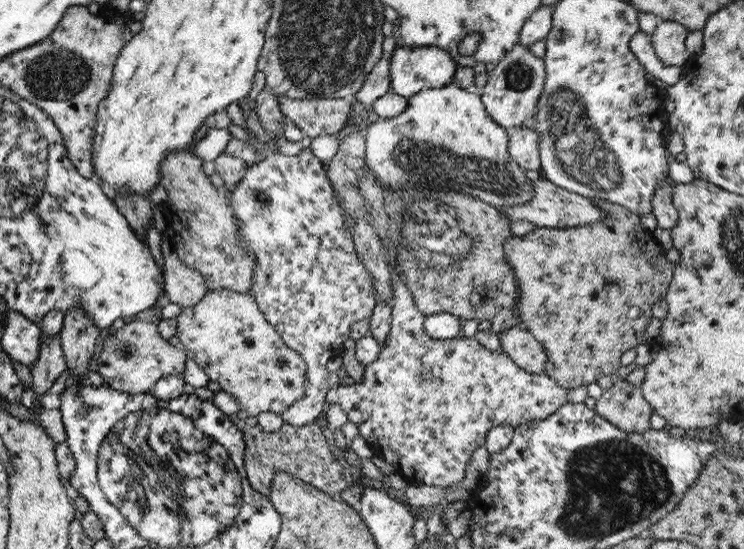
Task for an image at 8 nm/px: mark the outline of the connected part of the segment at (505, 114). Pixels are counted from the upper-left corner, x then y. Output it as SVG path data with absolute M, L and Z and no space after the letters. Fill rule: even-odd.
M517 42L487 75L487 82L478 94L489 119L503 129L525 125L525 121L531 118L543 89L545 72L542 58L535 58L528 47Z

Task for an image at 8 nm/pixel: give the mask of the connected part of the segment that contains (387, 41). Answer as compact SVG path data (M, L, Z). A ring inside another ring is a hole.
M393 35L384 37L381 57L379 57L377 65L373 66L373 69L365 76L363 85L351 96L351 100L357 100L363 104L363 107L369 107L376 98L390 91L389 58L391 58L395 46Z

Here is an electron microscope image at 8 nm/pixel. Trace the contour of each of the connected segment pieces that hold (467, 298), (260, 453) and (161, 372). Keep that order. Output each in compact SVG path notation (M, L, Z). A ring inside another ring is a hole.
M364 164L362 174L357 179L357 190L363 196L368 208L371 223L377 231L380 241L385 244L386 263L395 263L400 277L410 290L414 303L419 312L424 315L431 313L447 312L459 320L487 320L491 323L490 329L495 334L511 326L522 327L521 321L514 314L516 305L517 287L513 271L506 261L502 246L511 236L509 223L504 216L498 213L497 207L481 202L478 198L455 193L440 191L430 194L429 191L409 189L405 191L385 191L377 185L373 173ZM389 246L401 246L401 262L389 262L397 256L389 256Z
M314 422L305 426L282 423L281 428L275 432L267 432L256 424L251 428L246 427L242 435L246 445L243 450L243 469L245 469L247 483L267 498L270 495L270 483L276 470L288 472L293 478L306 482L331 497L337 497L342 490L353 483L351 474L337 463L325 443L321 428Z
M129 319L119 330L109 332L99 342L101 344L101 350L99 350L97 358L95 358L95 366L97 366L96 372L101 376L105 386L121 391L122 393L145 393L165 375L182 376L183 368L185 368L185 360L187 360L185 351L177 345L172 346L167 340L163 339L159 335L159 332L157 332L156 325L156 322L152 320L145 322L145 320Z

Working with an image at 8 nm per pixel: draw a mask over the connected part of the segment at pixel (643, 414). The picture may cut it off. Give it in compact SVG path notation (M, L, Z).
M621 380L601 393L594 411L609 424L626 433L641 433L649 429L652 408L641 396L640 388Z

